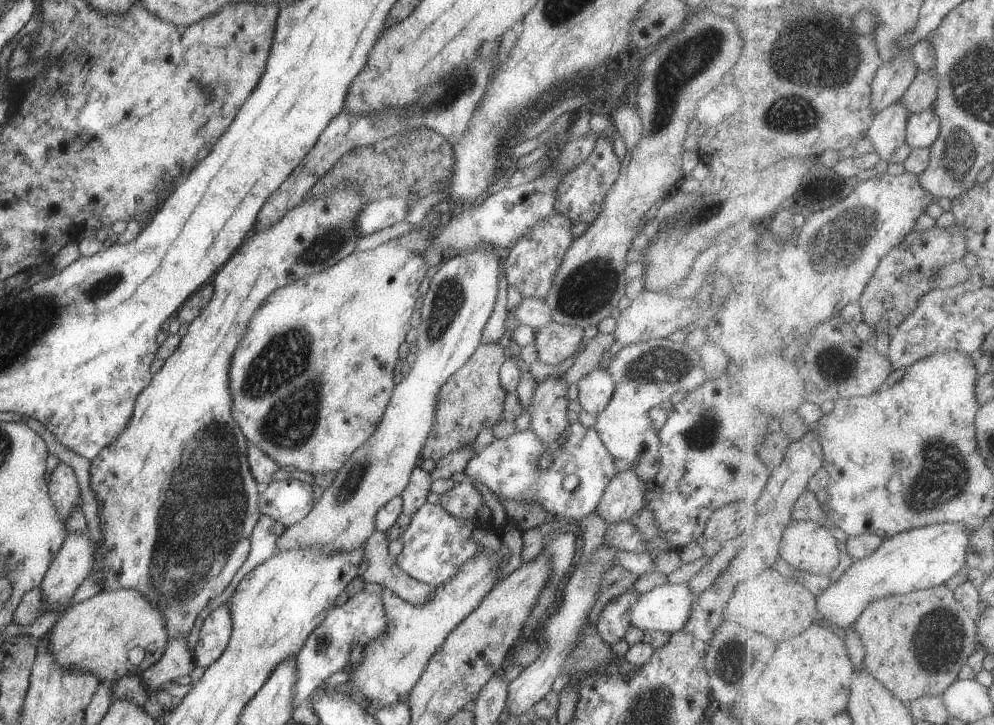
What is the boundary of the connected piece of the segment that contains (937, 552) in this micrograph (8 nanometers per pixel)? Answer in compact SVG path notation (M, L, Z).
M962 522L946 523L906 531L885 539L874 554L854 562L841 578L833 581L832 586L819 596L820 618L834 626L856 630L862 614L874 601L946 585L966 566L973 532Z

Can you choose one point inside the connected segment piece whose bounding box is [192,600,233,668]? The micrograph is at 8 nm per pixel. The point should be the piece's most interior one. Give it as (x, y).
(216, 628)

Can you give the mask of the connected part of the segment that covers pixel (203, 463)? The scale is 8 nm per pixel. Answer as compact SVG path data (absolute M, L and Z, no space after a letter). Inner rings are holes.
M345 183L344 187L323 195L318 198L309 198L300 205L289 210L284 218L271 226L268 230L256 233L251 232L250 236L241 244L241 247L226 261L226 264L214 276L213 295L208 304L202 309L200 316L195 318L188 326L188 332L182 336L177 349L172 356L169 356L163 366L156 374L148 386L136 397L132 416L124 430L112 439L112 442L105 446L92 460L90 467L90 484L92 492L97 502L98 516L100 517L101 529L103 530L103 541L96 544L93 552L95 579L101 584L104 591L115 591L116 589L126 589L136 591L143 595L152 606L159 609L159 613L165 622L167 636L175 639L182 635L188 636L196 624L198 615L204 610L210 601L222 594L227 586L233 581L240 567L246 562L251 551L250 534L254 525L260 520L259 511L259 491L262 488L253 476L247 461L247 450L249 442L236 424L231 415L232 395L229 389L229 360L235 353L240 339L248 329L249 322L256 309L272 294L277 288L283 287L304 275L320 272L348 256L360 238L355 229L355 216L366 206L363 197L355 189L355 185Z

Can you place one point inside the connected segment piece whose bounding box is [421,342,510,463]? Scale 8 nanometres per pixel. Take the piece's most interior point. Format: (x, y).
(471, 399)

